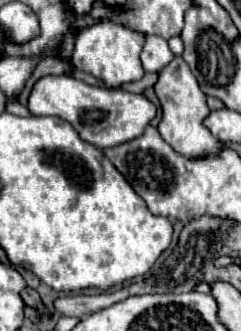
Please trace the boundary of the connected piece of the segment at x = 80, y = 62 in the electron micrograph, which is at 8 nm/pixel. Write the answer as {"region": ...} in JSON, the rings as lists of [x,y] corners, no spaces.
{"region":[[[99,22],[99,24],[79,30],[77,40],[75,40],[75,50],[71,56],[71,64],[77,70],[89,72],[101,78],[107,88],[117,88],[123,82],[135,82],[143,78],[145,70],[139,60],[141,48],[143,48],[143,40],[137,40],[137,34],[133,30],[127,30],[125,26],[119,26],[113,22]]]}

